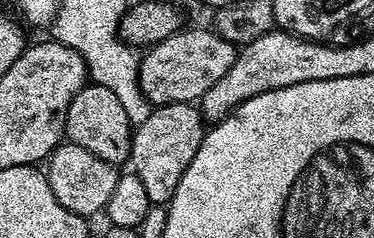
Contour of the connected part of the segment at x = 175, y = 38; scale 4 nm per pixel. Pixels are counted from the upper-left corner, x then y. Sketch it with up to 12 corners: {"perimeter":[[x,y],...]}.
{"perimeter":[[185,27],[140,56],[149,104],[190,104],[237,45]]}

